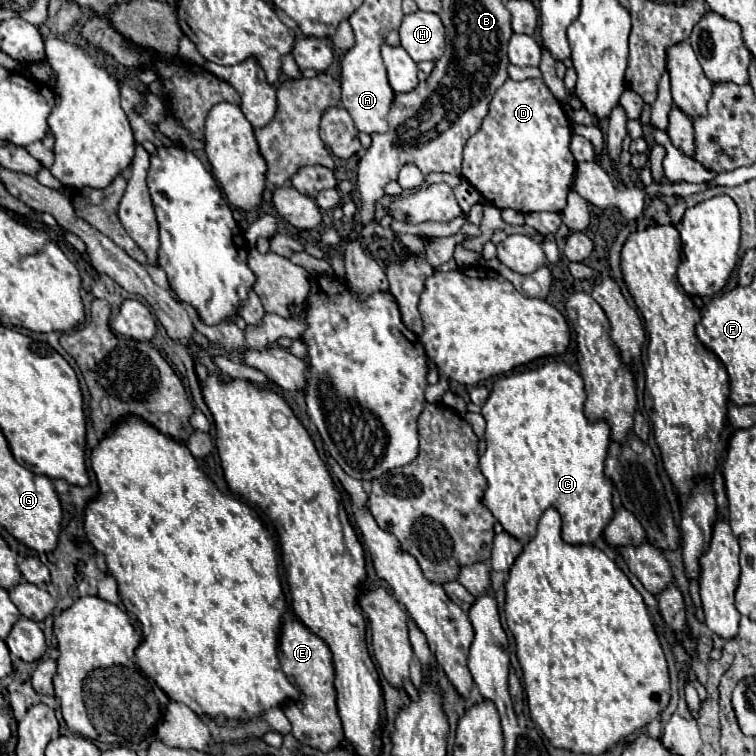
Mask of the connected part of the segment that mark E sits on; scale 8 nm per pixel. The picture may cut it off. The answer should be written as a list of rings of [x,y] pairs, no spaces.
[[[299,620],[285,622],[281,630],[281,642],[279,642],[279,660],[281,668],[291,678],[291,682],[301,688],[301,694],[305,698],[311,698],[315,702],[291,702],[287,708],[283,708],[285,716],[289,718],[293,726],[293,736],[311,748],[317,748],[321,752],[329,752],[339,746],[343,740],[343,728],[335,706],[335,686],[333,686],[333,662],[331,662],[331,650],[327,644],[315,636],[309,628],[305,628]]]

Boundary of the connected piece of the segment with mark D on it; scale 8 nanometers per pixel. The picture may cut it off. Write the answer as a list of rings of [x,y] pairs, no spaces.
[[[509,78],[497,88],[489,104],[489,114],[477,134],[467,140],[461,174],[499,210],[513,208],[523,214],[561,212],[575,174],[569,140],[571,122],[543,80],[529,78],[515,82]]]

